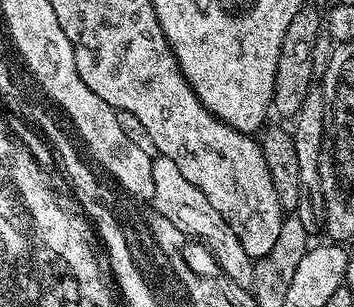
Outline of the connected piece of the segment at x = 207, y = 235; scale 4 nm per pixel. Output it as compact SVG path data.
M156 155L151 165L154 211L169 218L169 222L173 222L173 226L177 226L177 230L181 230L186 236L200 240L215 255L216 262L223 267L228 278L242 288L250 289L255 283L253 258L245 254L245 246L241 246L241 238L233 234L229 222L225 222L225 218L221 218L221 214L217 214L215 207L209 203L209 198L205 198L205 194L201 194L201 190L197 190L197 186L193 186L193 182L189 182L185 174L181 174L181 169L173 162L173 158Z

